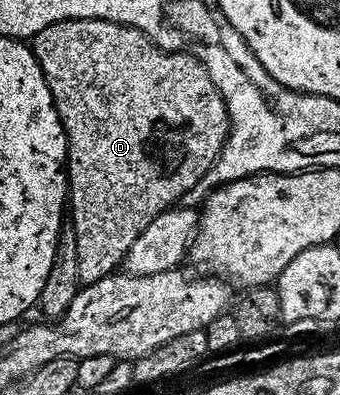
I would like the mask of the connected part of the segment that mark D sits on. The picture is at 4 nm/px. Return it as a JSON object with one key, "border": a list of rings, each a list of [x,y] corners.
{"border":[[[63,20],[60,24],[51,24],[49,28],[42,30],[30,44],[30,51],[36,56],[41,70],[44,71],[59,118],[67,134],[69,150],[67,172],[76,172],[76,196],[79,196],[80,216],[74,220],[74,227],[76,227],[76,252],[80,255],[80,284],[84,286],[94,284],[115,273],[125,263],[134,242],[138,241],[139,236],[147,230],[152,220],[168,209],[177,207],[183,201],[180,199],[187,192],[194,191],[204,179],[207,181],[211,177],[212,172],[208,169],[208,165],[212,164],[213,157],[217,157],[217,151],[222,150],[222,144],[227,140],[228,118],[224,99],[208,80],[203,66],[199,61],[185,54],[169,54],[163,50],[159,56],[156,56],[156,52],[152,52],[152,48],[144,44],[147,38],[148,36],[139,28],[127,24],[112,24],[100,20]]]}

